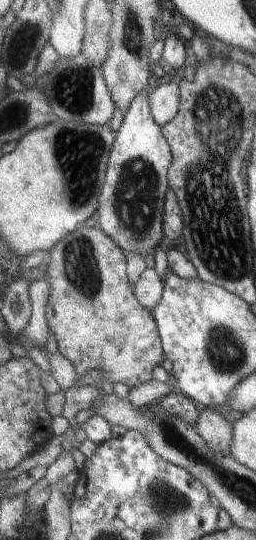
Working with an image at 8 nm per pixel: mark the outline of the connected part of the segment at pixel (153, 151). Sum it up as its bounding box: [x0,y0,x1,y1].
[98,91,173,256]

